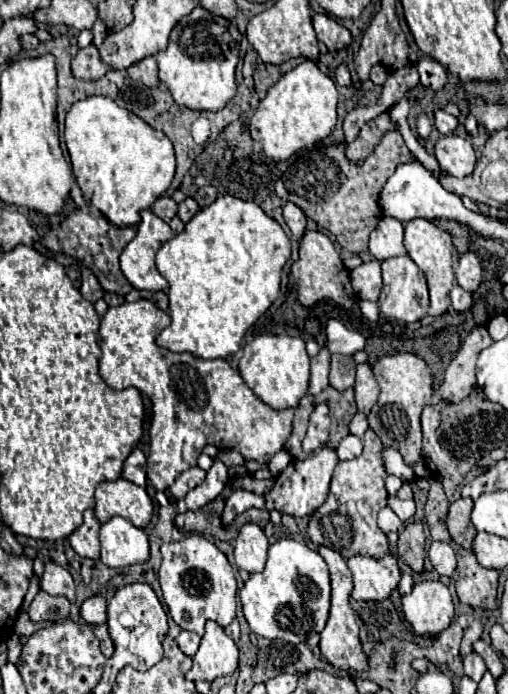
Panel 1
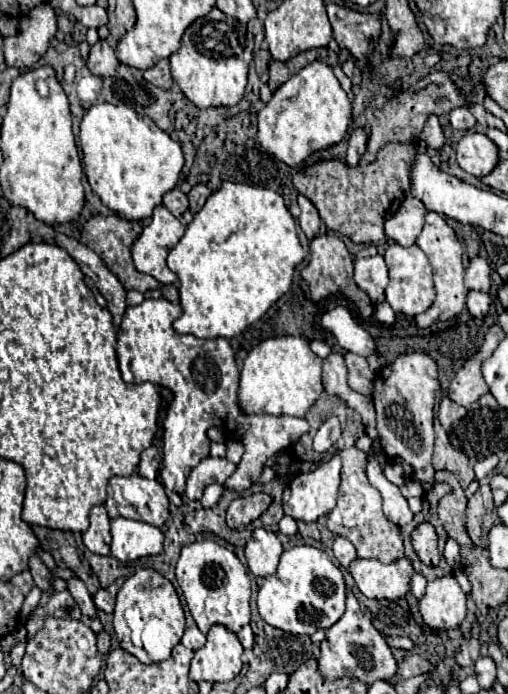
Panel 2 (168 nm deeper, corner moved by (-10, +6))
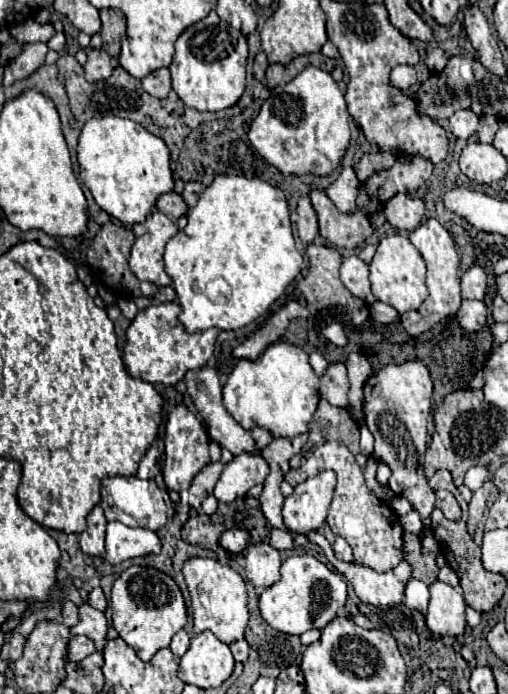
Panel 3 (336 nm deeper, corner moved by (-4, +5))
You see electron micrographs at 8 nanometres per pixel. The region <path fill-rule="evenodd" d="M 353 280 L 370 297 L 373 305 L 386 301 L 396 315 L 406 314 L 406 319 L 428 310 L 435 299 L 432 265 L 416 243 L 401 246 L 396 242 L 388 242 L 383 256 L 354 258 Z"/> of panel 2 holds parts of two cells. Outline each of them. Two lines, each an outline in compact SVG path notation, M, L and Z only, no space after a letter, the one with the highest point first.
M388 242L383 258L389 270L385 301L390 304L396 315L406 314L406 319L409 319L428 310L435 299L435 288L432 265L423 250L416 243L412 246L401 246L396 242Z
M383 256L354 258L353 280L370 297L373 305L385 302L385 289L389 284L389 270Z

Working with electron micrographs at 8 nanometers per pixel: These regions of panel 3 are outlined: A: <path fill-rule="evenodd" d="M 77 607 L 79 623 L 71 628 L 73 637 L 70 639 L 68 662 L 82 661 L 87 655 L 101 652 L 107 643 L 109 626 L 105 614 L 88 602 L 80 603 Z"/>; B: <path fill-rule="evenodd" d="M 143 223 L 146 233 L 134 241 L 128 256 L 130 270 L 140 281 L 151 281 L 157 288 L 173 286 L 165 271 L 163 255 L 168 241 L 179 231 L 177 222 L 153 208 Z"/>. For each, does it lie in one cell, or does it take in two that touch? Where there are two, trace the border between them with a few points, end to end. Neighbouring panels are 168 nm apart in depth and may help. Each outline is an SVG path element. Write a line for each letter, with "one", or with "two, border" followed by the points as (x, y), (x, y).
A: two, border (73, 635), (85, 634), (94, 643), (97, 651)
B: one

